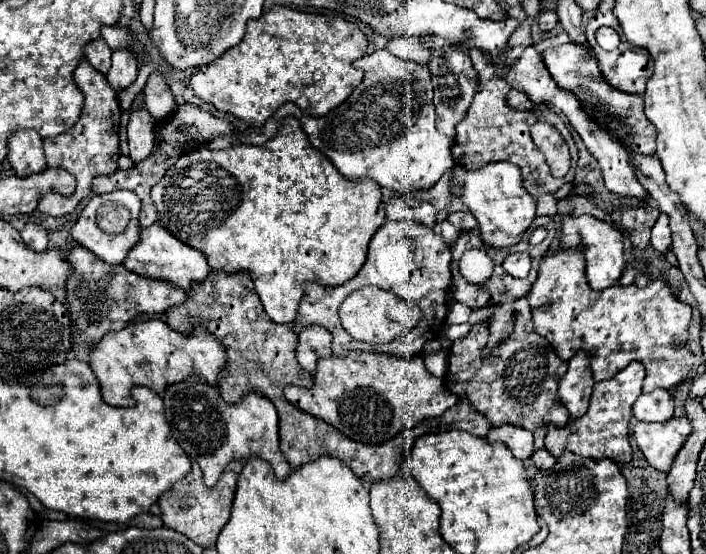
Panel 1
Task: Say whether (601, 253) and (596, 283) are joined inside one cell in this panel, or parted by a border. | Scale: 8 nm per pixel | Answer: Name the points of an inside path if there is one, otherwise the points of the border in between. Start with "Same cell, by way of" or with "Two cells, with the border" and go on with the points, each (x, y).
Same cell, by way of (603, 268)

